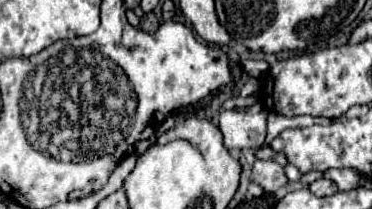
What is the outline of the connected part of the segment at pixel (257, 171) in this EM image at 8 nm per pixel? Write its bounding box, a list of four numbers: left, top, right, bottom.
[253,159,287,193]

